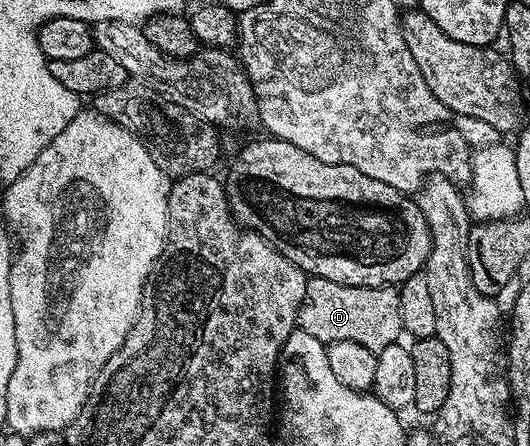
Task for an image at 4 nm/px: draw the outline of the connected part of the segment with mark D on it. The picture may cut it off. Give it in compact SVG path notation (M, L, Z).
M307 277L304 300L298 309L297 329L308 332L308 336L316 336L324 344L338 340L356 340L356 344L364 344L364 348L375 352L395 345L404 331L400 320L400 296L392 286L349 286L348 284L332 284L332 280Z

